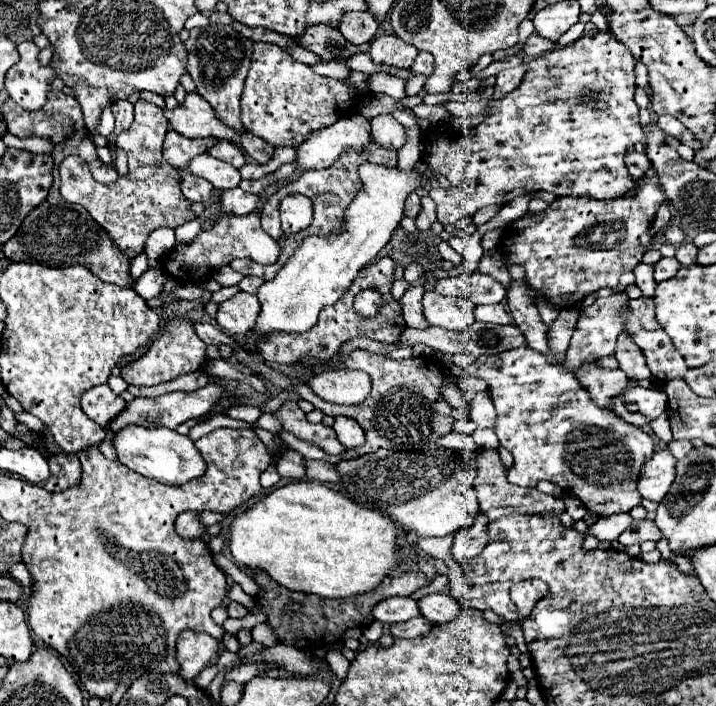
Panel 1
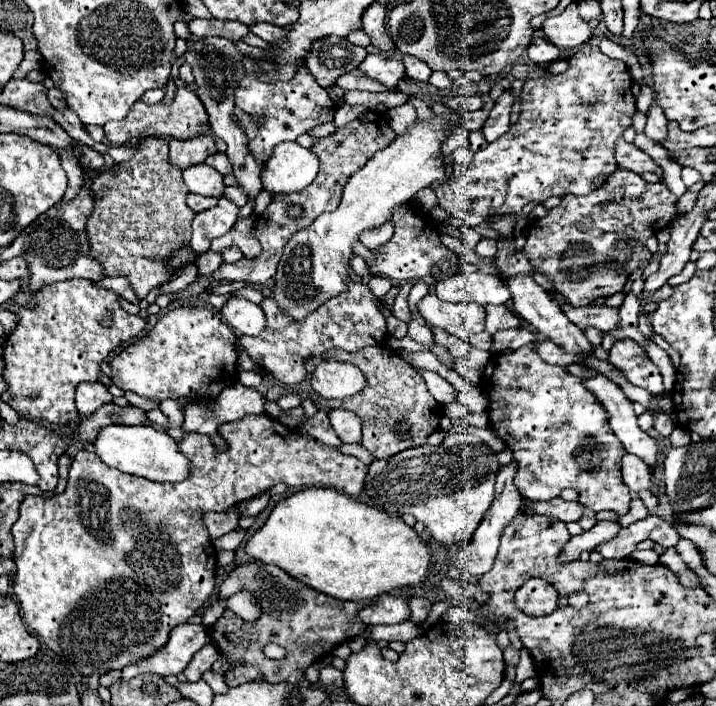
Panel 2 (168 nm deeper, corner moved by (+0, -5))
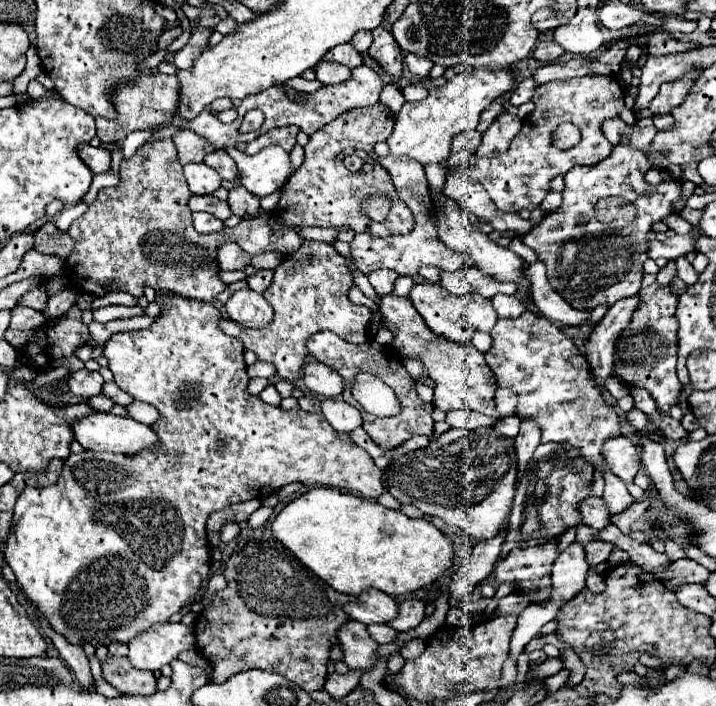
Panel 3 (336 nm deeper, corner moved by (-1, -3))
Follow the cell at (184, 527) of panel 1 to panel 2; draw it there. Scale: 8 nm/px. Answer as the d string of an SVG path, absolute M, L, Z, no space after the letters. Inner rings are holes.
M231 507L221 513L207 513L207 515L203 515L203 521L209 529L209 537L217 539L217 537L223 537L229 531L233 531L239 523L239 517L241 517L239 507Z

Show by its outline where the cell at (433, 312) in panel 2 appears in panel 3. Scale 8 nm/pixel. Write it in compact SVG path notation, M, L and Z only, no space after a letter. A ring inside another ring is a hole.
M416 283L410 291L410 301L414 303L416 311L424 317L426 325L450 341L458 341L464 345L472 343L472 337L476 331L490 331L492 325L498 321L498 315L490 303L490 299L482 295L450 295L446 289L442 289L438 283Z

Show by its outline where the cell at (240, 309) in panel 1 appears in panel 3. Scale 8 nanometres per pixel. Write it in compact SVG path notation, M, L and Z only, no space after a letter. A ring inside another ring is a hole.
M242 289L236 291L228 301L226 301L226 311L228 317L248 329L262 329L270 325L272 321L272 307L270 303L254 293L252 289Z

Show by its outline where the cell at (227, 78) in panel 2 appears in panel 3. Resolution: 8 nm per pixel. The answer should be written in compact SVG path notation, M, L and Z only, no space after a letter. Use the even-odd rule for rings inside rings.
M240 173L236 177L236 187L230 191L230 197L228 197L228 205L232 209L234 215L238 217L244 217L244 215L256 215L258 209L260 209L260 199L254 197L252 193L246 193L246 189L242 189L242 179L240 179Z

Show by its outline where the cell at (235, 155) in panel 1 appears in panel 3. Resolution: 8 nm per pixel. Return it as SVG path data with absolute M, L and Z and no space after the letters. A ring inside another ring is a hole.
M218 149L218 151L210 153L210 155L204 159L204 163L210 165L212 169L216 169L222 179L234 181L234 177L236 177L236 165L234 165L234 159L232 159L226 151Z

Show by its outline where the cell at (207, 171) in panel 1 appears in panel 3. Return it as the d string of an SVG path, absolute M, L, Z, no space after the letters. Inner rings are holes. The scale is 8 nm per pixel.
M206 163L184 165L184 175L194 195L210 195L220 187L222 181L220 175L214 169L210 169Z

